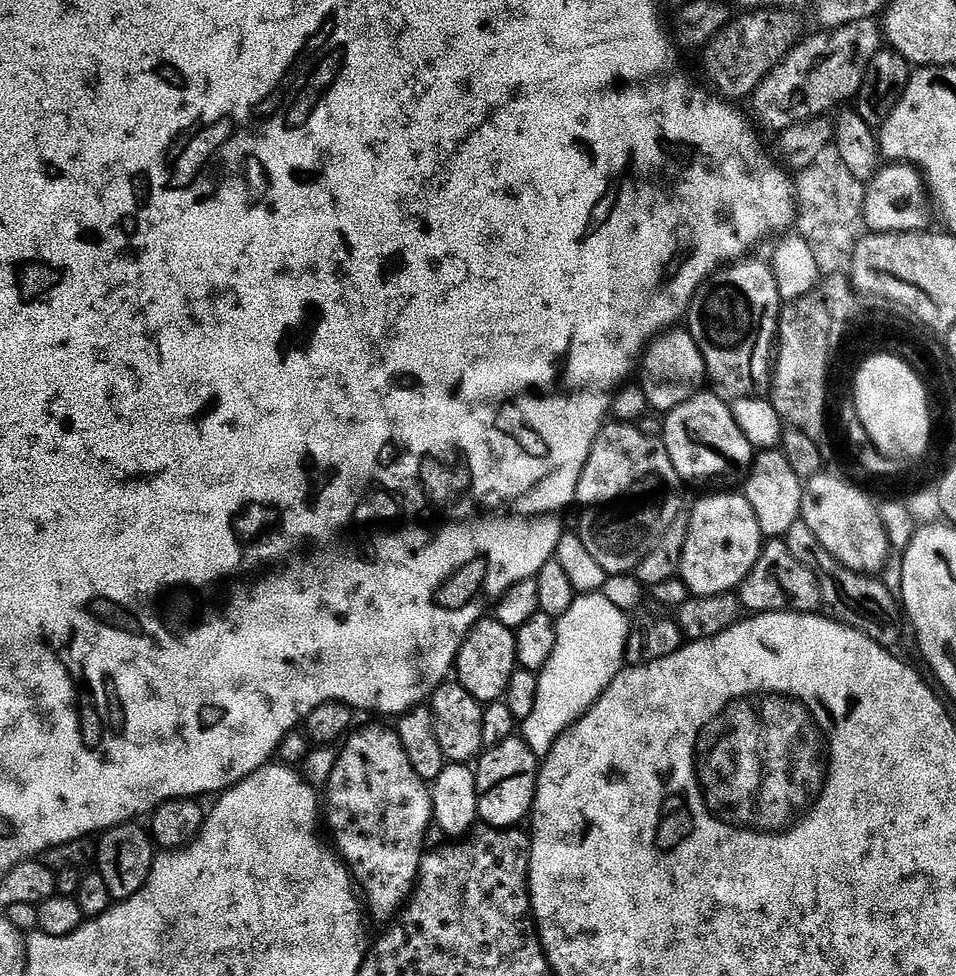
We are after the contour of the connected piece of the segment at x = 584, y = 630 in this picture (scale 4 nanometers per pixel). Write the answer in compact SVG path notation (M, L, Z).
M600 592L577 595L570 610L566 610L566 614L556 620L554 654L550 654L550 662L546 662L546 666L538 673L538 698L534 698L534 711L530 718L522 722L522 738L530 746L530 750L534 750L537 758L550 754L556 739L594 707L600 695L610 686L610 682L614 682L614 678L625 667L624 651L629 627L630 620L625 612Z

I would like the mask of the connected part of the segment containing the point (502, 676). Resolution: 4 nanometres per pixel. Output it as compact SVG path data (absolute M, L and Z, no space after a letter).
M481 618L467 629L463 637L460 653L456 655L454 676L463 688L474 694L476 700L485 706L491 706L495 700L505 699L508 683L517 667L513 629L502 626L495 618Z

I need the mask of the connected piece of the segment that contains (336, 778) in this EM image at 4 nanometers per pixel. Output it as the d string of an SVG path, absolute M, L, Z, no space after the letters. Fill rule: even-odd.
M364 728L361 732L355 732L343 741L344 749L328 776L326 824L332 827L332 836L337 844L335 847L351 871L357 877L368 876L367 907L369 904L378 916L392 918L412 895L416 877L420 874L420 862L426 851L424 835L428 832L428 824L430 828L434 820L432 794L429 785L416 773L414 766L410 766L410 758L406 758L406 750L402 750L402 742L396 737L395 731Z

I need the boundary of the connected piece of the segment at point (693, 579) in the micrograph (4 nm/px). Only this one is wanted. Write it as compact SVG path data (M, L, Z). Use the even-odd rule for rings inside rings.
M720 492L717 496L704 496L688 517L688 537L678 573L684 579L687 590L694 596L713 596L739 589L750 574L754 562L758 562L762 537L758 518L750 506L748 497L735 496L732 492Z

